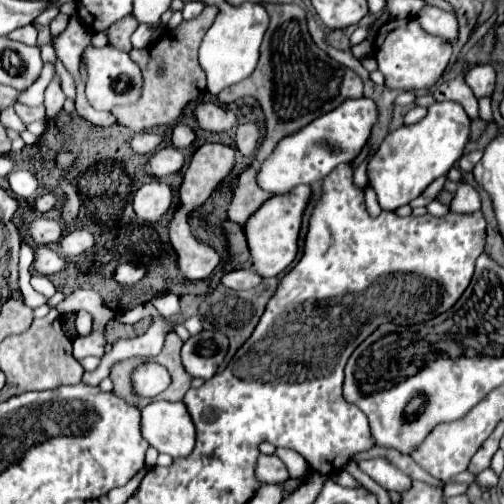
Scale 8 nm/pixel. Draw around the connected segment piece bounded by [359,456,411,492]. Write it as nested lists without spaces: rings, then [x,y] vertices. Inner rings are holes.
[[[379,456],[379,458],[373,458],[373,460],[361,460],[359,466],[361,466],[363,472],[367,472],[387,492],[391,492],[391,490],[401,492],[401,490],[409,488],[411,478],[407,474],[403,474],[401,470],[397,470],[387,458]]]

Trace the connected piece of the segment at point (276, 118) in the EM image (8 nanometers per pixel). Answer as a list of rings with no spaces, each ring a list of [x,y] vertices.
[[[283,4],[279,6],[279,10],[271,10],[269,14],[271,14],[271,24],[269,30],[265,32],[261,60],[255,72],[247,80],[237,82],[219,92],[221,102],[233,102],[243,96],[253,96],[265,114],[265,138],[257,148],[253,162],[239,174],[233,186],[233,198],[227,208],[227,220],[237,224],[243,224],[249,218],[249,214],[253,214],[253,210],[257,210],[257,206],[265,202],[265,198],[271,198],[257,186],[255,172],[257,166],[261,166],[261,162],[267,158],[267,154],[273,152],[277,140],[285,138],[285,134],[301,130],[301,126],[309,124],[319,114],[337,108],[343,100],[363,96],[361,78],[353,70],[335,62],[315,46],[315,42],[307,32],[303,8],[299,8],[297,4]]]

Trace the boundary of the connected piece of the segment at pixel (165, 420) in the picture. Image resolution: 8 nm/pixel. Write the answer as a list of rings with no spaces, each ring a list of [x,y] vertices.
[[[151,402],[141,408],[143,438],[173,458],[187,456],[195,446],[195,426],[183,402]]]

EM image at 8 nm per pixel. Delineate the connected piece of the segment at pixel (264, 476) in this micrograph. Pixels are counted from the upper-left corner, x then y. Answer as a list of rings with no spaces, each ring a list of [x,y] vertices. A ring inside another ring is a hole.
[[[261,456],[257,462],[257,478],[265,484],[277,484],[287,480],[289,472],[277,456]]]

